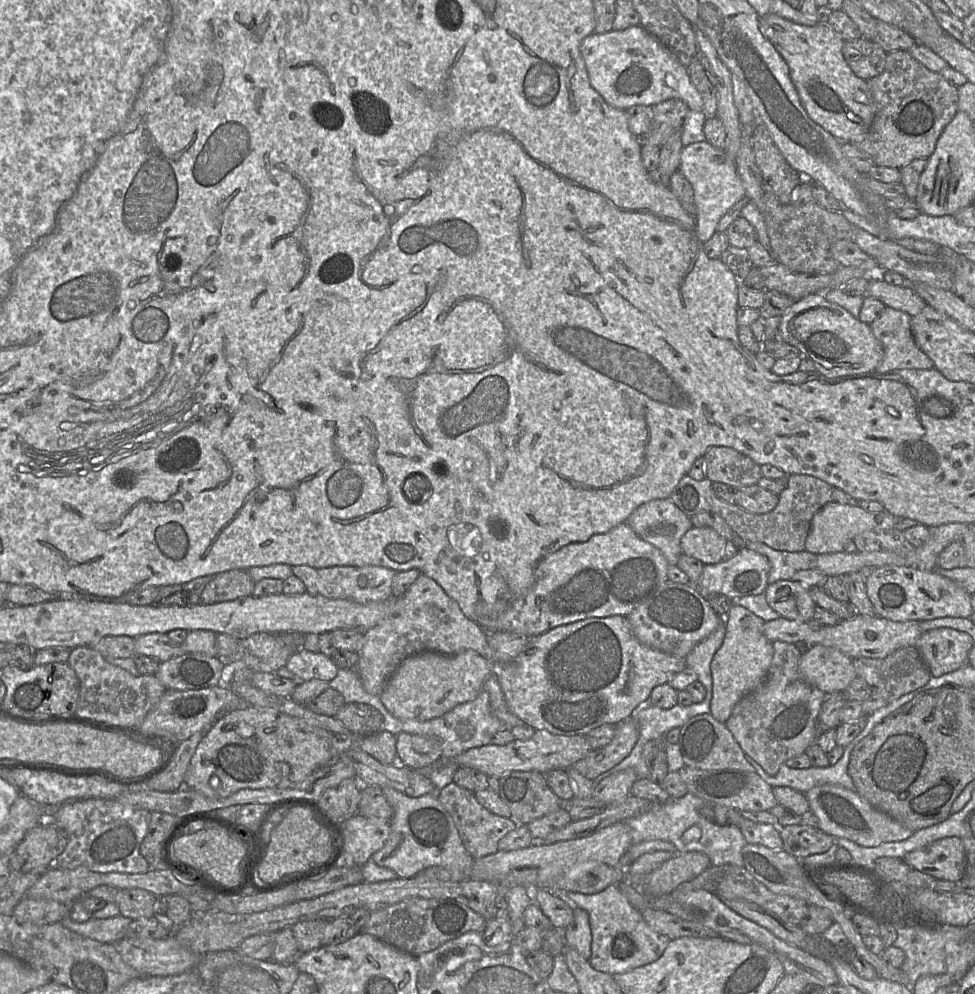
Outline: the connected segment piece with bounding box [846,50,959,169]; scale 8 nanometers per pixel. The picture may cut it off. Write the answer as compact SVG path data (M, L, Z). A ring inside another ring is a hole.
M898 50L893 52L888 52L886 56L886 65L884 71L869 80L866 80L868 87L873 95L875 105L876 105L876 114L872 125L865 135L865 137L858 142L846 142L846 143L853 143L856 145L860 150L870 155L873 159L875 165L877 166L884 166L884 167L891 167L900 169L903 166L909 164L914 159L928 159L934 152L936 148L937 141L943 132L944 128L951 122L951 120L955 117L958 110L958 87L946 80L940 72L934 72L916 60L908 50Z

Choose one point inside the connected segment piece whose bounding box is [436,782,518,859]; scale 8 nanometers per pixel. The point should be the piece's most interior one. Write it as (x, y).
(480, 830)

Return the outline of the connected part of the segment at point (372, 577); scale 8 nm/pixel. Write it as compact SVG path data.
M307 565L291 566L293 574L300 578L311 595L329 599L347 599L357 603L383 601L392 598L392 581L396 571L381 566L332 566L314 568Z

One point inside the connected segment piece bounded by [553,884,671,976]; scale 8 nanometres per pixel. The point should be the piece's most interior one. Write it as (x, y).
(611, 915)

